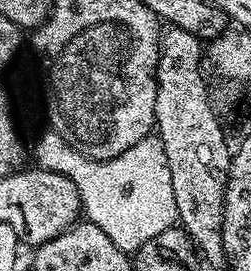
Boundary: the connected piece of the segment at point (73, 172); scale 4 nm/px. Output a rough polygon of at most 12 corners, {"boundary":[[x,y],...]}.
{"boundary":[[46,133],[36,166],[132,253],[178,222],[156,133],[89,159]]}

